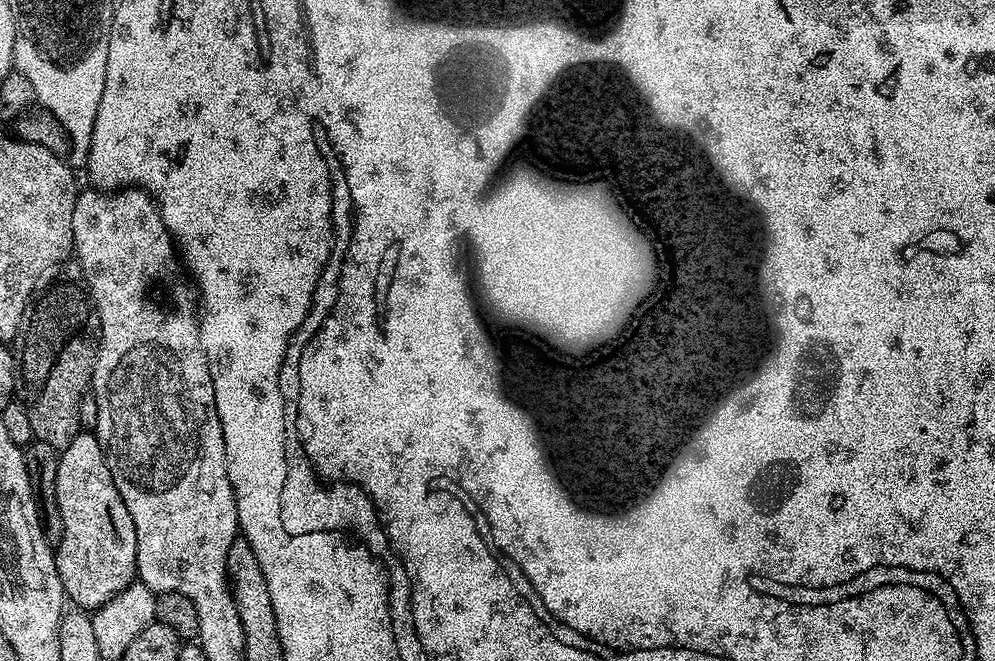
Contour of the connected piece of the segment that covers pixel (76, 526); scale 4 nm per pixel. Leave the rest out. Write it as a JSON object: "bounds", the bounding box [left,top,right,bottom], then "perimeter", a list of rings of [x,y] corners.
{"bounds":[55,430,137,610],"perimeter":[[[88,430],[77,432],[76,437],[59,453],[56,462],[56,501],[62,518],[60,543],[55,545],[56,569],[58,578],[64,587],[65,597],[72,600],[77,609],[95,610],[101,608],[114,594],[118,594],[126,585],[137,579],[136,575],[136,535],[134,518],[110,478],[110,466],[102,454],[102,446],[95,434]]]}

